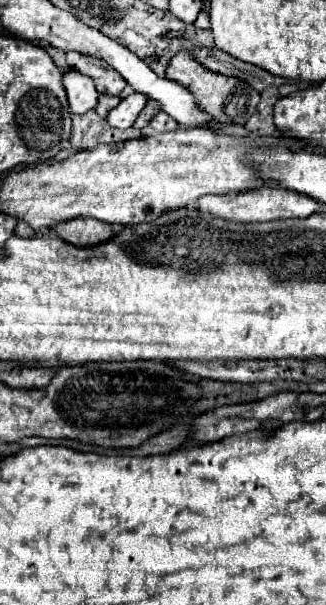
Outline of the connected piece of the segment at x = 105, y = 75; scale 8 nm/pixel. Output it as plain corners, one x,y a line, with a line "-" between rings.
75,51
67,53
67,63
71,69
77,69
79,73
91,77
95,81
97,93
105,95
119,95
127,83
119,79
117,71
111,71
109,67
103,67
103,63
95,63
95,59
87,59
83,55
75,55

